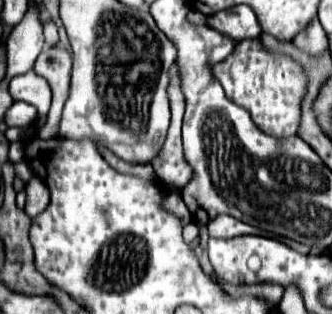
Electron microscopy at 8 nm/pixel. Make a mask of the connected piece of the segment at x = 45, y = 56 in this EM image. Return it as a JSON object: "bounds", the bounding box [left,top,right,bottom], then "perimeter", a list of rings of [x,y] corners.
{"bounds":[33,45,71,139],"perimeter":[[[53,45],[37,57],[33,71],[37,75],[45,77],[51,85],[51,91],[53,91],[53,105],[51,105],[51,111],[47,113],[47,121],[41,129],[37,129],[37,135],[41,139],[51,139],[57,135],[61,109],[65,105],[65,99],[69,97],[71,55],[61,45]]]}

